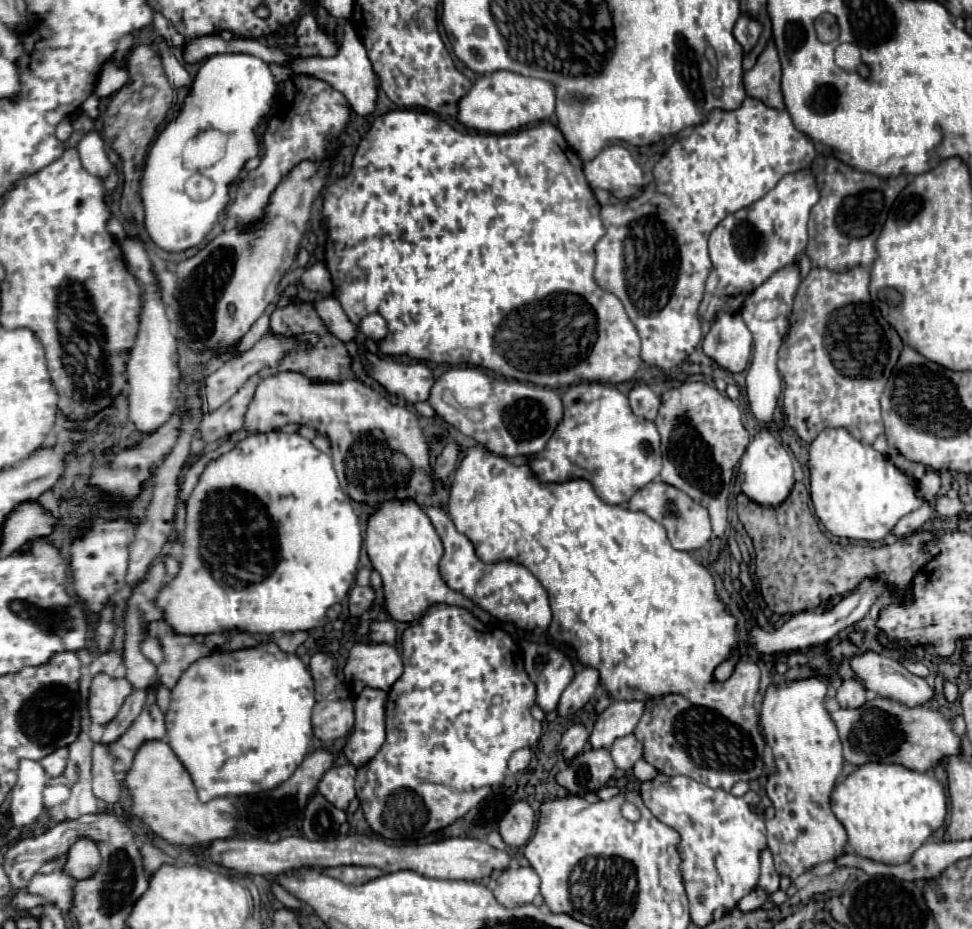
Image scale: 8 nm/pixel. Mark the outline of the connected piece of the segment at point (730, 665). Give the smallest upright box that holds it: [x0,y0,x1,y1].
[714,655,738,681]

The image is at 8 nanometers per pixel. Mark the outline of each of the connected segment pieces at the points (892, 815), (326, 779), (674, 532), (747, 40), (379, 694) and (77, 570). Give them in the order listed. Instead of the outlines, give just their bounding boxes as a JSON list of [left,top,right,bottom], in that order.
[[832,763,946,865],[318,765,356,809],[628,479,712,551],[734,15,762,53],[344,687,388,767],[70,519,134,613]]

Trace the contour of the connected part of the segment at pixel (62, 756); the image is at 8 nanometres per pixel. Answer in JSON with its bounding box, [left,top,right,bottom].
[40,747,68,777]

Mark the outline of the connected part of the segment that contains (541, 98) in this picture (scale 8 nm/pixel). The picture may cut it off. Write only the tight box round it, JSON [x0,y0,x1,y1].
[458,71,556,133]

